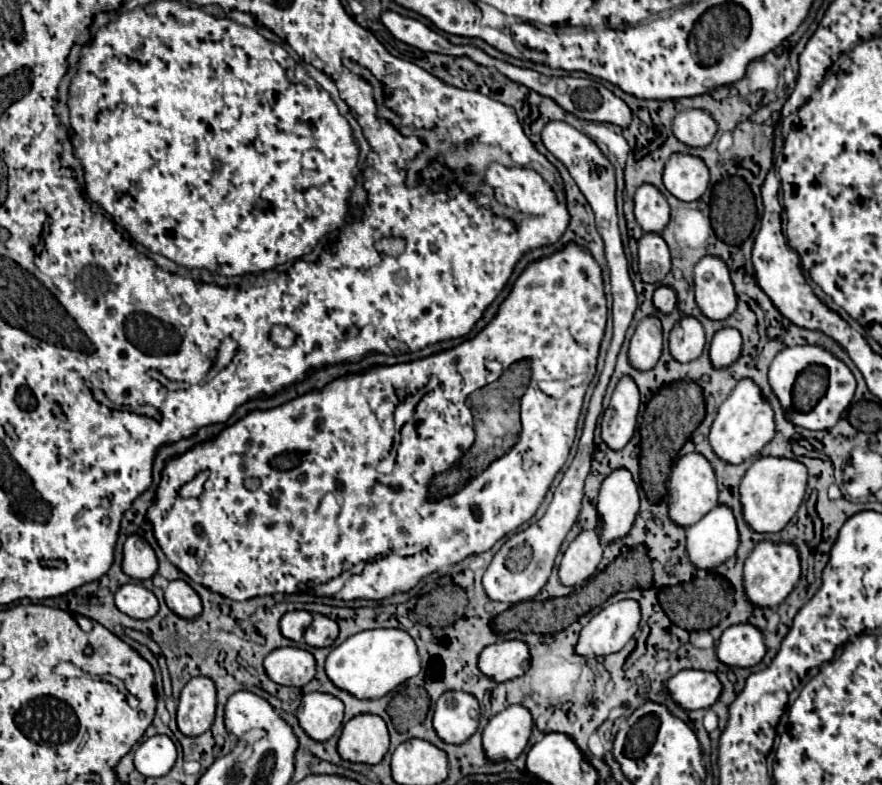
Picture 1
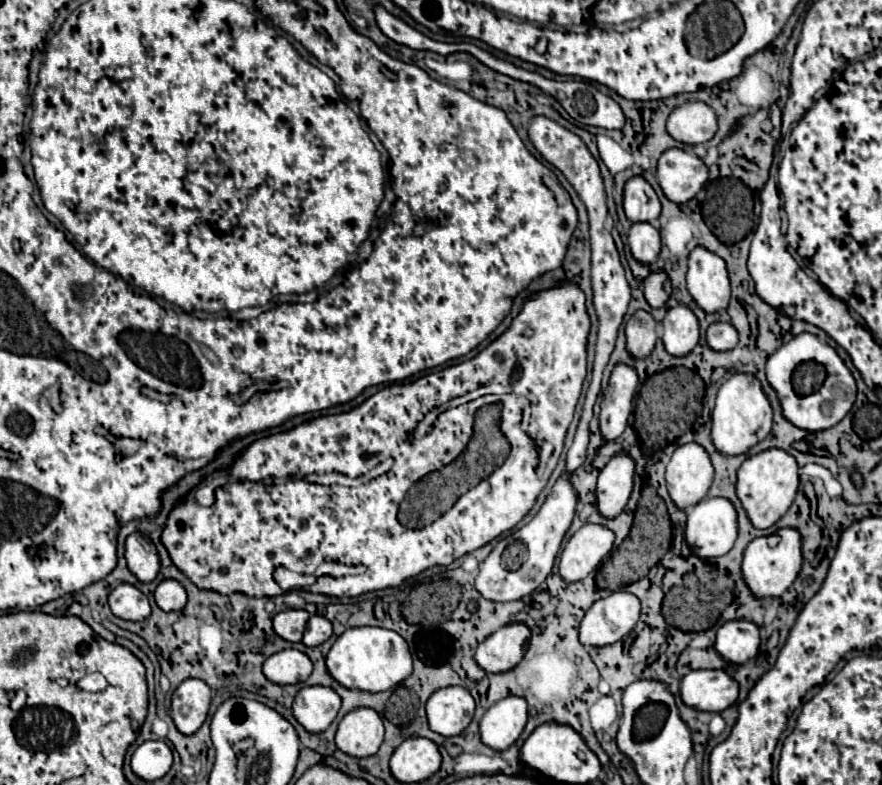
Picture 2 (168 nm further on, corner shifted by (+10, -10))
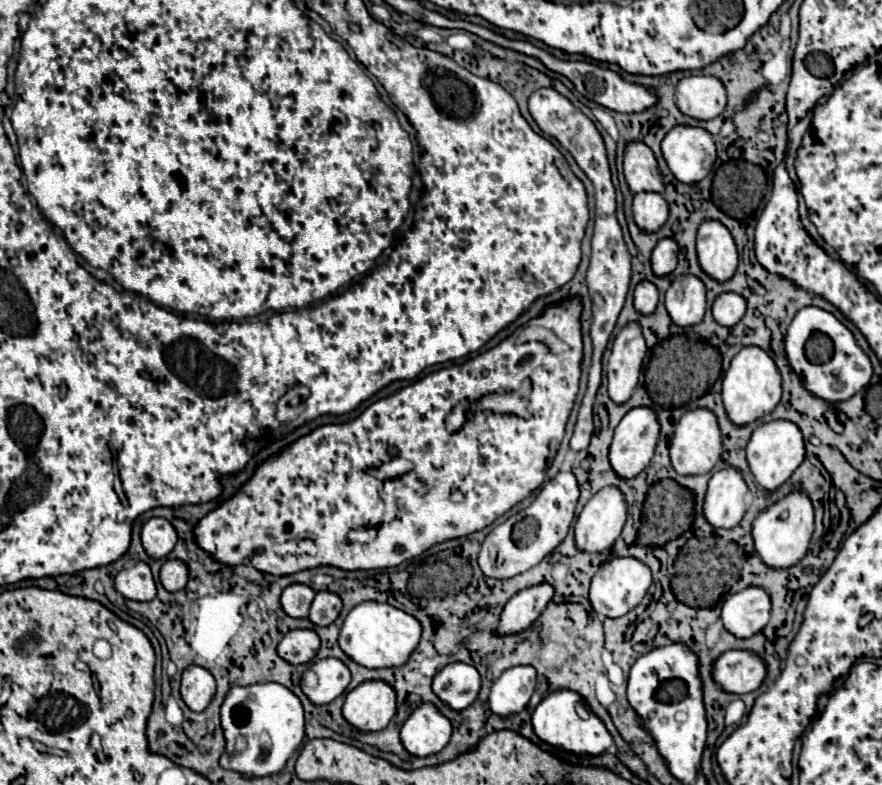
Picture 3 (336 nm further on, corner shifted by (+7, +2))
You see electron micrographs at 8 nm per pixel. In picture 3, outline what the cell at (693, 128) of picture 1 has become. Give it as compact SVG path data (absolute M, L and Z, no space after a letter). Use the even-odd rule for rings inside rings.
M688 75L676 85L676 105L684 115L714 119L726 107L726 89L718 77Z

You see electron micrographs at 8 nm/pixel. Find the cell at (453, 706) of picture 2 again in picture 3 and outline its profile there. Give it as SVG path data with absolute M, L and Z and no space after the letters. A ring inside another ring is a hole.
M450 663L434 675L432 689L452 709L462 711L478 697L480 673L468 663Z

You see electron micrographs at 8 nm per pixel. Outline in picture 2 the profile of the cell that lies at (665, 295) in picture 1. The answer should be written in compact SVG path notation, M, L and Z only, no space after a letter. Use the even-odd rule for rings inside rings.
M657 271L657 273L651 273L647 279L645 279L645 299L647 303L653 307L653 309L659 309L667 303L669 295L671 295L671 283L669 283L669 277L663 273L663 271Z

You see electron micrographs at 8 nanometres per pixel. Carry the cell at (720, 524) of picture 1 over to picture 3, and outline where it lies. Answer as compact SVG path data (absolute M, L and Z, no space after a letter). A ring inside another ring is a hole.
M736 467L716 471L708 483L704 499L704 517L716 529L732 529L740 523L746 511L748 485Z

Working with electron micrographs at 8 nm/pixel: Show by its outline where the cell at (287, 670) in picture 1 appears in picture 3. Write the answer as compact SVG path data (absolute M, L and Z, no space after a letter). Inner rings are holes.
M294 629L284 635L278 645L278 653L292 665L310 663L320 647L320 637L312 629Z

